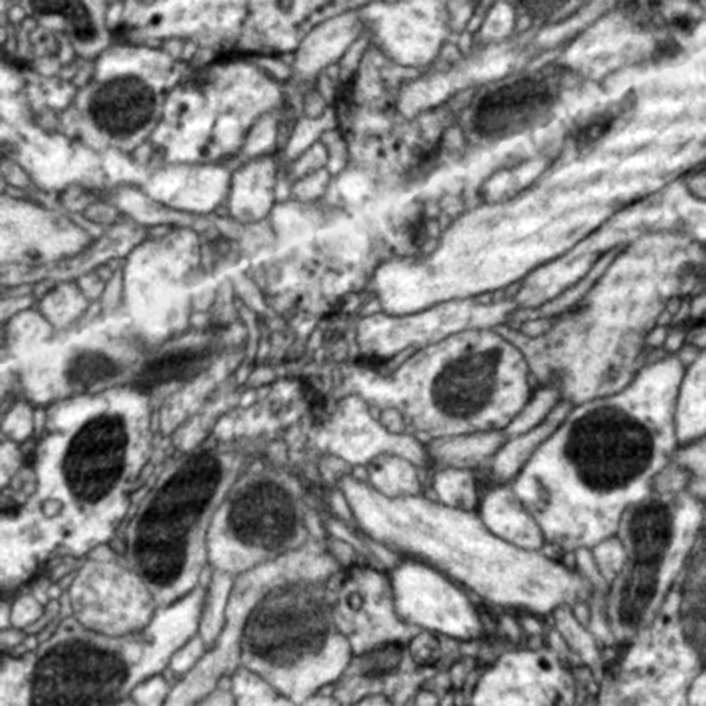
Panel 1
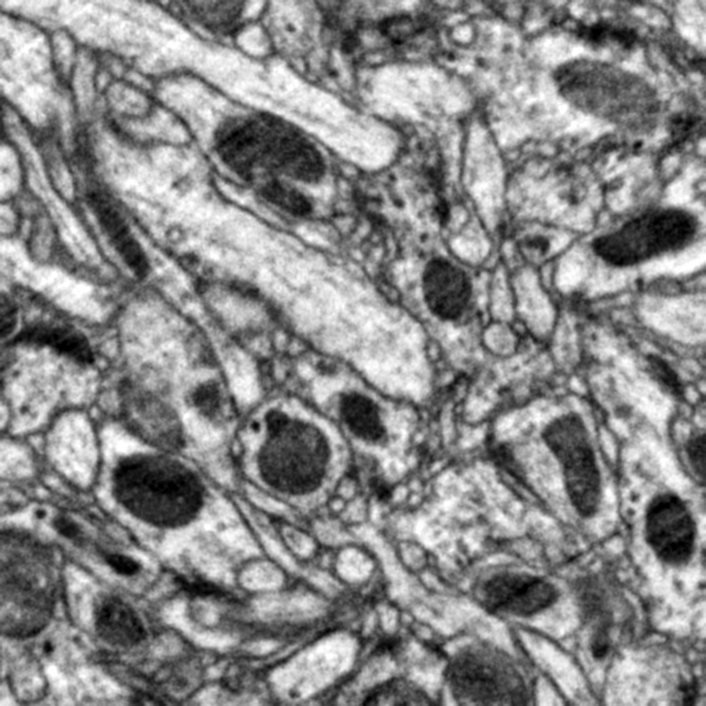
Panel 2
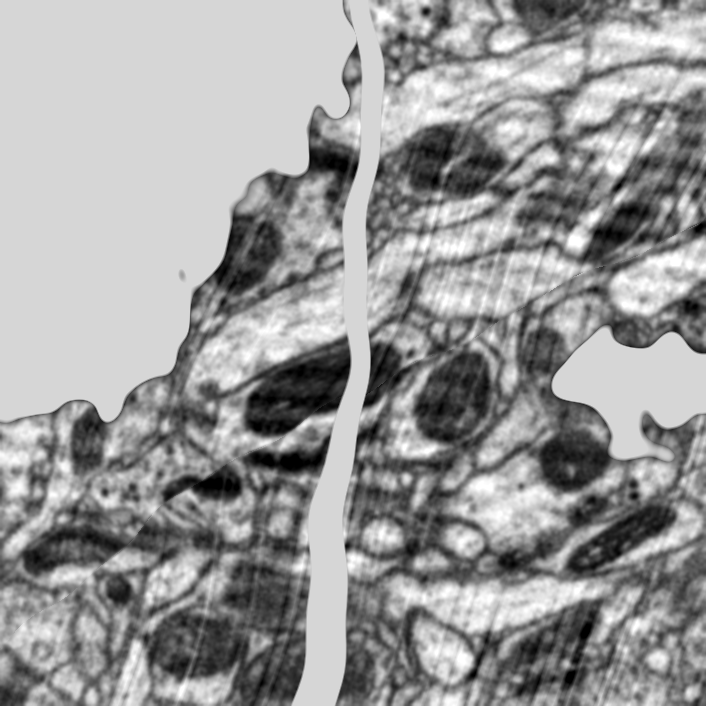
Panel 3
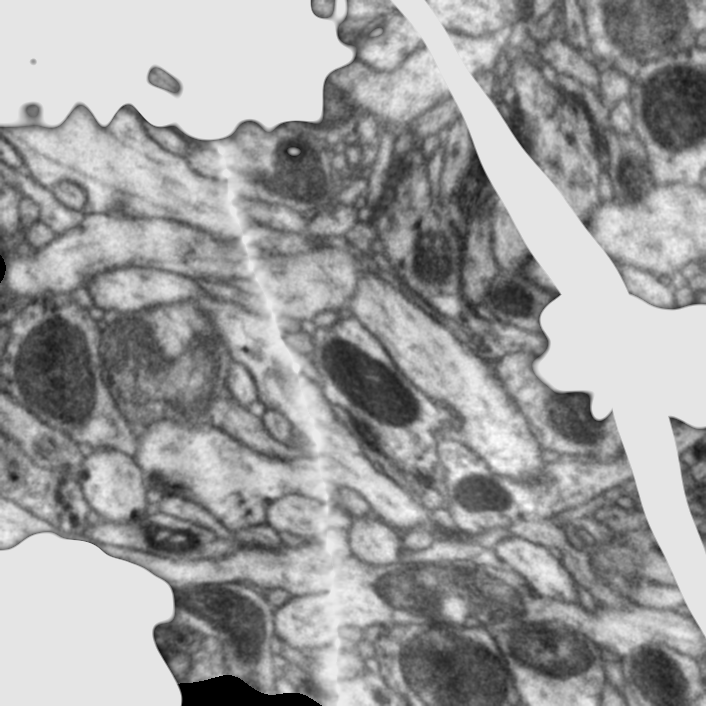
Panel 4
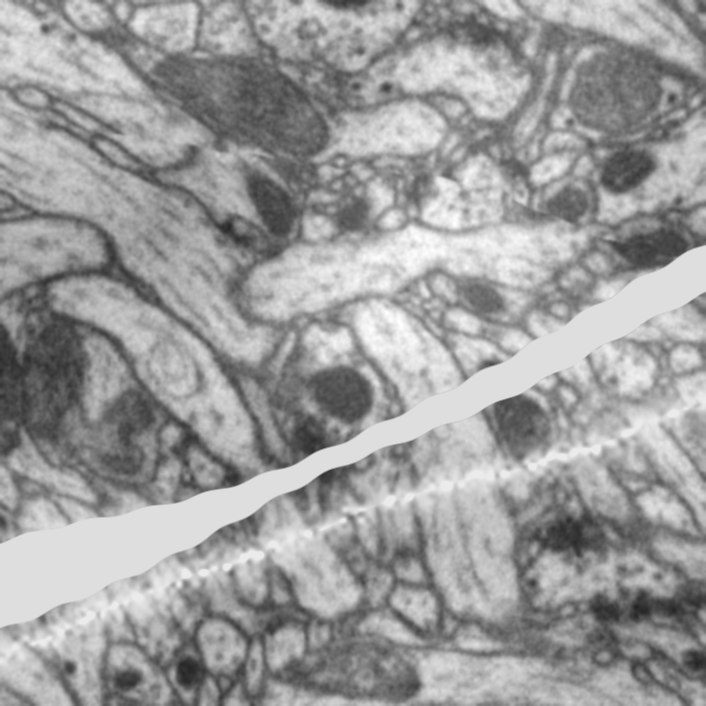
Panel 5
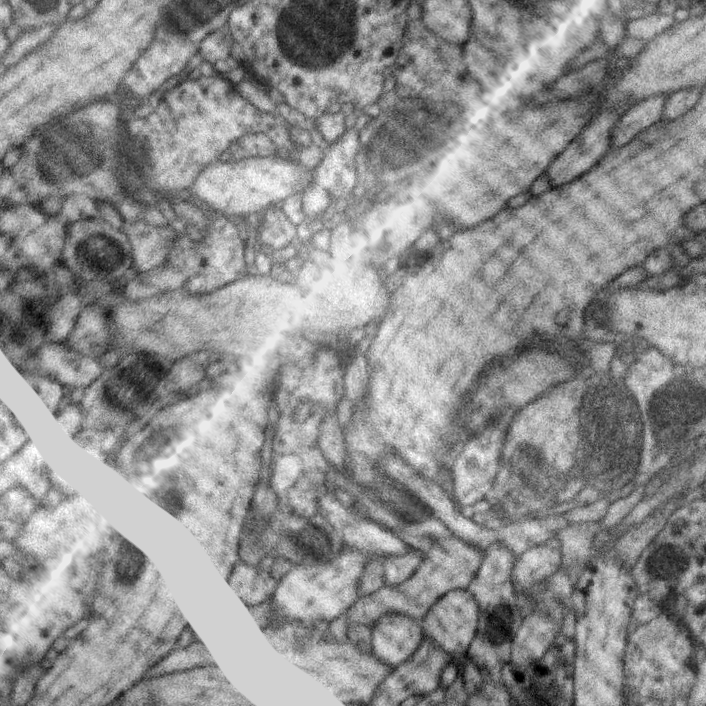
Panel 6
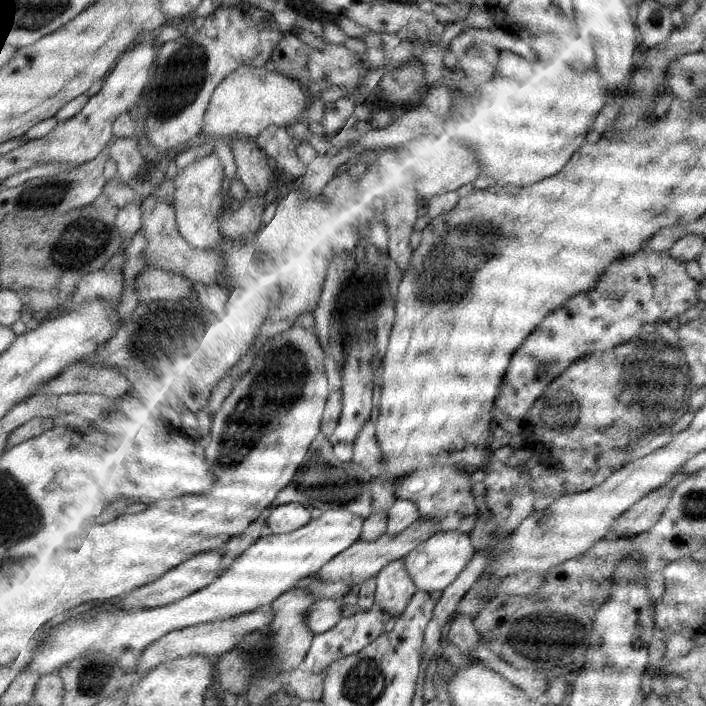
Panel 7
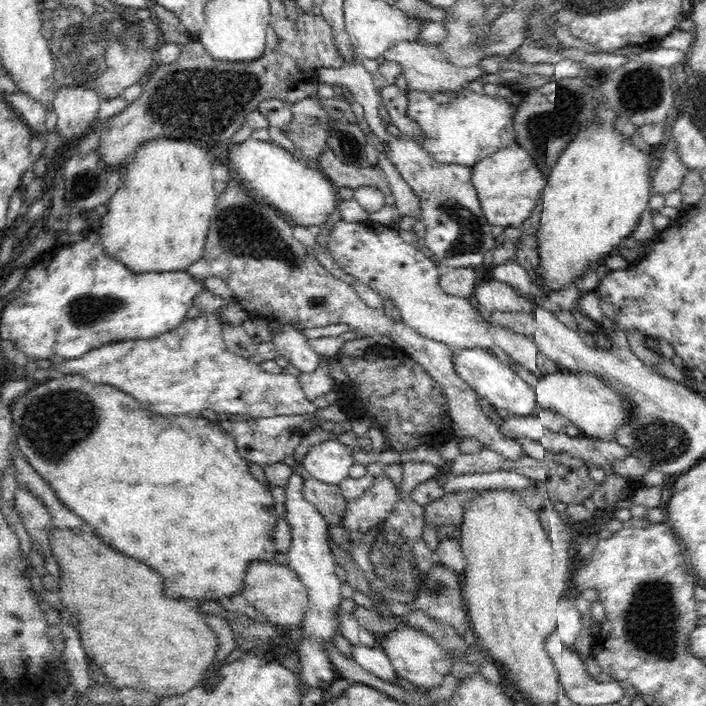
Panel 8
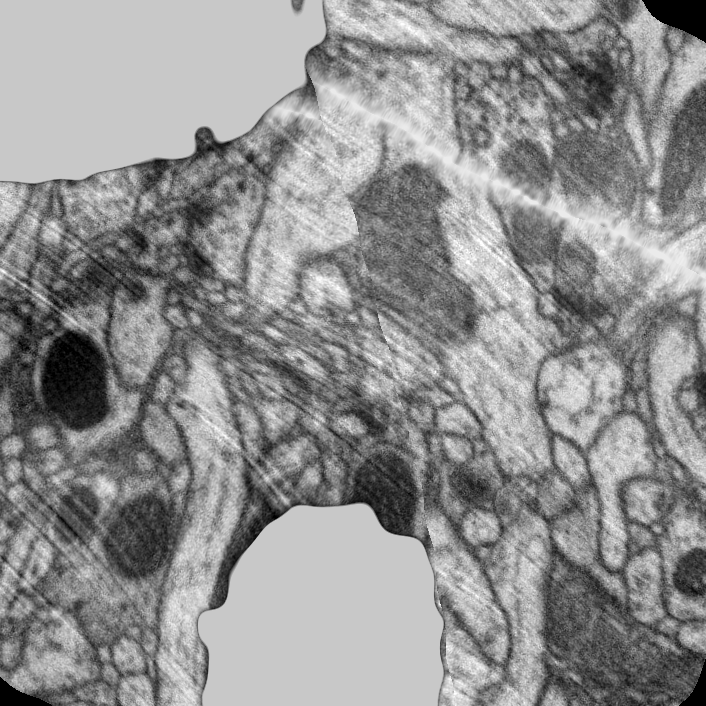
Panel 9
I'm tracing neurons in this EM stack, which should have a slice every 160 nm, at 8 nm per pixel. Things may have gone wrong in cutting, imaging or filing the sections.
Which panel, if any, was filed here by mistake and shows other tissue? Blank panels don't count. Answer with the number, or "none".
8

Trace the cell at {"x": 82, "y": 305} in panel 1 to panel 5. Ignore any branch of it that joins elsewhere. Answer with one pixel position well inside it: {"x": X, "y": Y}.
{"x": 684, "y": 357}

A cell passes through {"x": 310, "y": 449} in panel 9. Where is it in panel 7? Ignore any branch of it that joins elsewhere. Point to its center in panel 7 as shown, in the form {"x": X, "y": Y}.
{"x": 150, "y": 283}

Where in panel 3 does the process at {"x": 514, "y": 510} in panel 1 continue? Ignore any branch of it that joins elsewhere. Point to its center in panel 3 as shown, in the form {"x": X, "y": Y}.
{"x": 465, "y": 543}

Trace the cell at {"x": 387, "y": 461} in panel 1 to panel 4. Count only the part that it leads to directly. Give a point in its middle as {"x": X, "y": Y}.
{"x": 375, "y": 543}

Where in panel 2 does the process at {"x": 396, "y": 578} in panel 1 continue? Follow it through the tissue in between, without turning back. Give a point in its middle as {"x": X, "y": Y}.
{"x": 317, "y": 666}

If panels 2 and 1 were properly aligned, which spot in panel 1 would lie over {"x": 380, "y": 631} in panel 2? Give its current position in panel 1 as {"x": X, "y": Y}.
{"x": 394, "y": 575}

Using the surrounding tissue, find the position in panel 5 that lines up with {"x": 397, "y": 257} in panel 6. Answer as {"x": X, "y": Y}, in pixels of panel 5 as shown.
{"x": 265, "y": 239}

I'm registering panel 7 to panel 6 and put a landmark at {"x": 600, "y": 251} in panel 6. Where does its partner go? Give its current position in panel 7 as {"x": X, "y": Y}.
{"x": 662, "y": 200}

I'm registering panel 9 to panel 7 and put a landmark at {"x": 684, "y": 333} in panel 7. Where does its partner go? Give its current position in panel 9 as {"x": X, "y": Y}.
{"x": 559, "y": 110}

